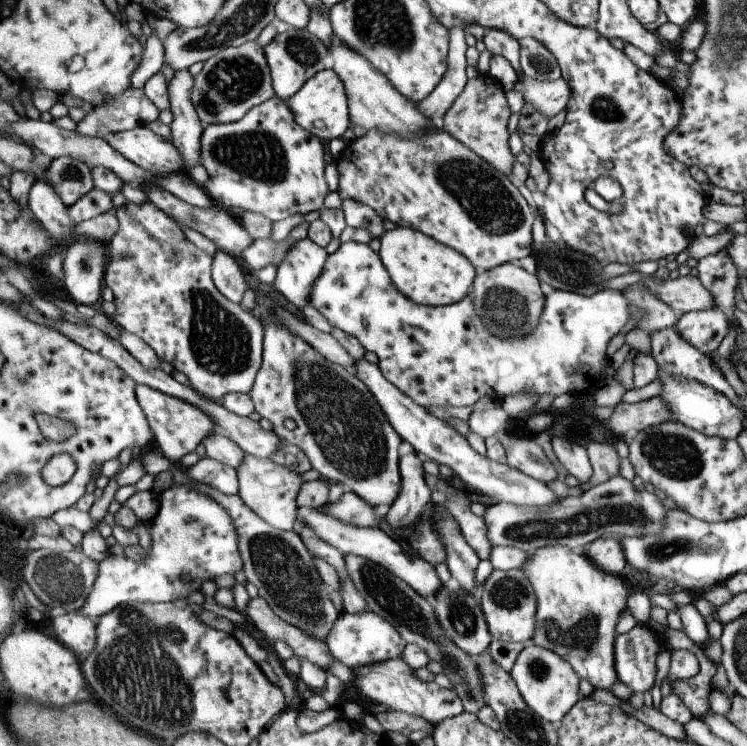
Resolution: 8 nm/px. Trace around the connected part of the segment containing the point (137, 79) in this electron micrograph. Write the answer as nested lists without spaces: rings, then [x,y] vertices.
[[[154,31],[151,32],[144,48],[145,55],[141,68],[137,68],[133,74],[133,86],[137,86],[137,89],[143,89],[155,74],[161,73],[161,68],[166,64],[166,49],[162,39]]]

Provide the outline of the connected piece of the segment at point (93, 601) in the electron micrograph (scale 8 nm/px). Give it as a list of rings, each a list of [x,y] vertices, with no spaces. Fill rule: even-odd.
[[[175,484],[173,487],[161,492],[159,513],[153,522],[150,523],[148,530],[152,538],[152,548],[147,554],[145,554],[145,558],[141,562],[130,560],[125,555],[111,555],[109,558],[107,558],[107,560],[103,560],[103,562],[101,562],[99,574],[93,586],[93,590],[90,594],[90,597],[87,598],[87,602],[85,602],[85,606],[83,606],[82,609],[85,614],[100,617],[107,615],[108,612],[111,612],[112,610],[115,610],[115,608],[119,607],[120,604],[129,604],[135,601],[147,603],[171,603],[177,599],[187,599],[187,597],[191,596],[193,592],[201,592],[201,586],[203,586],[203,582],[214,581],[215,578],[219,578],[219,576],[223,576],[223,574],[234,575],[237,574],[237,572],[244,571],[244,561],[240,552],[239,534],[236,530],[232,515],[227,509],[224,508],[222,504],[219,504],[219,502],[217,502],[216,499],[213,499],[208,493],[197,490],[197,488],[191,488],[189,484],[187,484],[187,486],[185,486],[185,484],[179,484],[179,486]],[[183,575],[187,575],[190,578],[189,583],[185,583],[183,580],[181,580],[181,576]]]

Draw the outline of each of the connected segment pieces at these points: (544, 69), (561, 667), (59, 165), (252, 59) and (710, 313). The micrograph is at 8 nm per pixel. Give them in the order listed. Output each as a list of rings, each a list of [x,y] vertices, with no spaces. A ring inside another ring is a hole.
[[[526,37],[520,41],[520,54],[520,64],[525,76],[546,82],[562,78],[557,58],[534,37]]]
[[[533,643],[521,652],[510,674],[526,704],[549,723],[562,722],[583,698],[580,688],[582,680],[573,666],[559,654]]]
[[[70,157],[52,160],[44,174],[67,207],[79,203],[94,190],[92,170],[83,162]]]
[[[256,41],[226,49],[206,61],[203,71],[196,77],[191,94],[200,122],[205,127],[242,120],[249,110],[275,96],[277,95],[265,47]]]
[[[713,302],[709,309],[683,313],[674,328],[691,347],[708,355],[719,346],[730,324],[723,310]]]

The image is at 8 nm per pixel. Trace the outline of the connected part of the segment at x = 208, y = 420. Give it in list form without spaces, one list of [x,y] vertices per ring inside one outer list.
[[[140,383],[136,384],[136,396],[148,417],[152,432],[155,433],[155,447],[171,462],[180,464],[187,454],[197,450],[197,446],[203,440],[205,441],[212,433],[220,430],[208,412],[185,400],[168,396]]]

